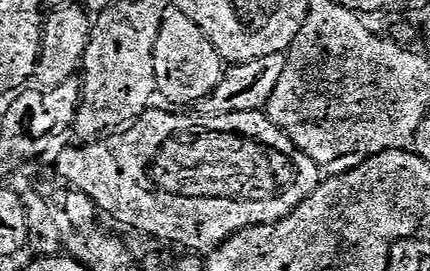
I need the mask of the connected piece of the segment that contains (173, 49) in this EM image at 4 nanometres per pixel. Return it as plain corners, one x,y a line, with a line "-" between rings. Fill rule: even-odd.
166,17
161,24
159,66
164,77
165,74
169,77
171,97
182,98
185,102
200,103
208,98
225,78
227,66
221,63
221,54
213,47
212,40
201,31
202,23
197,22
192,22
189,18

